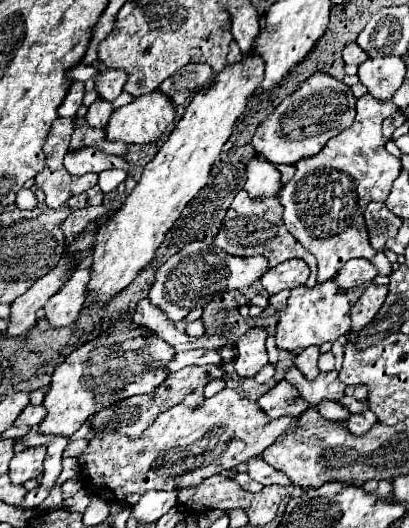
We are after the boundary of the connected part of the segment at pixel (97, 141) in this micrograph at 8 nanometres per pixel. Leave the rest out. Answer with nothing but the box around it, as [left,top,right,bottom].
[70,125,128,159]

